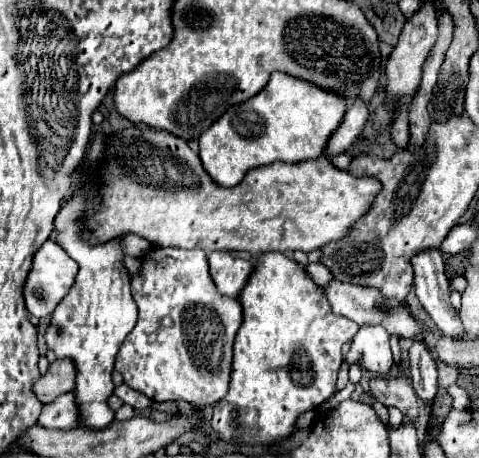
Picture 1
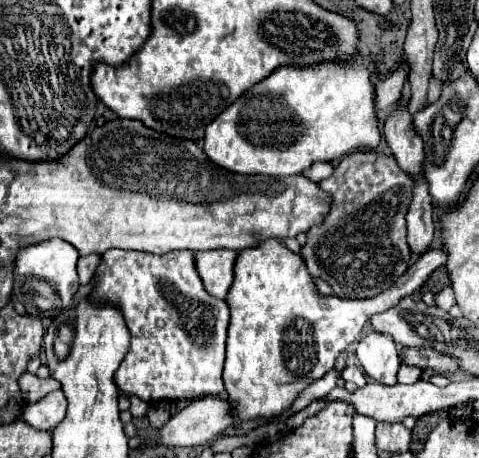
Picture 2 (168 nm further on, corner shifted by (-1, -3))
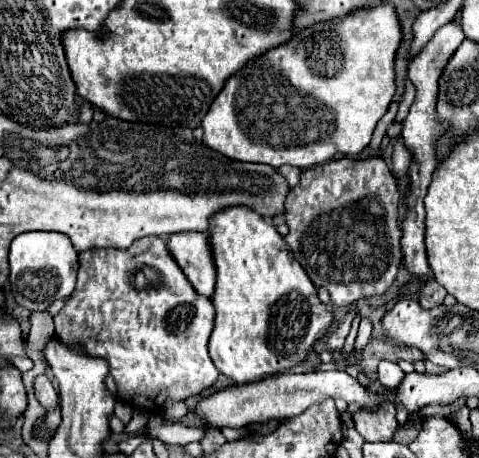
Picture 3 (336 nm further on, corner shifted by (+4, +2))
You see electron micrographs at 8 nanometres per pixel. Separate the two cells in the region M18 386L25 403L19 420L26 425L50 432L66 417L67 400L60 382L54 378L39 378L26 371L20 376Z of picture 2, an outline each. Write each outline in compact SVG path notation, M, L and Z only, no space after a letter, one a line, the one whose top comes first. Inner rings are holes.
M22 373L19 378L18 386L23 395L23 402L25 405L40 401L46 394L52 393L53 390L59 390L60 382L52 377L39 378L37 375Z
M61 389L53 390L38 402L25 405L19 420L35 430L50 432L66 417L67 400Z

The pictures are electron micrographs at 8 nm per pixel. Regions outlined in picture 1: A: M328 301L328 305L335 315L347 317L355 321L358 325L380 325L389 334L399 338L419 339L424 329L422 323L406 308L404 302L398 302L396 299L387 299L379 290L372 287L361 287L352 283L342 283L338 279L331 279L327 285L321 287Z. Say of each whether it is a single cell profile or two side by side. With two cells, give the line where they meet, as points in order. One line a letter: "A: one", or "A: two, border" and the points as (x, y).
A: one

